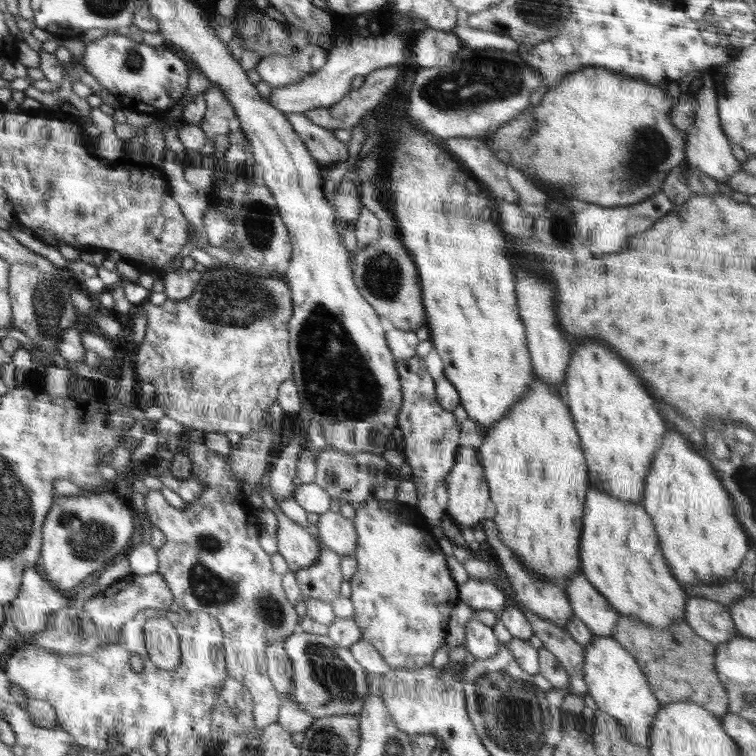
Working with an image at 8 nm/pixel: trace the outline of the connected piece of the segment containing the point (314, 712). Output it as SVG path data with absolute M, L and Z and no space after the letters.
M295 630L283 642L292 664L293 691L291 700L313 718L334 715L356 715L368 694L367 671L358 664L349 649L336 646L328 635Z

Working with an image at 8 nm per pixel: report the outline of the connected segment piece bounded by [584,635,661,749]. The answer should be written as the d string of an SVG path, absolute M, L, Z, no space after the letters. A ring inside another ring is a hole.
M594 635L591 643L585 646L584 680L587 694L595 700L597 708L619 722L630 742L648 749L650 729L661 704L636 659L613 636Z

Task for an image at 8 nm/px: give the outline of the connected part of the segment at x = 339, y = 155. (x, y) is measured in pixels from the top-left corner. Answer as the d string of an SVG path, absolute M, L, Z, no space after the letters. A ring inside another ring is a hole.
M304 113L287 114L294 132L302 139L307 151L322 166L333 165L348 158L346 143L336 139L330 129L314 124Z

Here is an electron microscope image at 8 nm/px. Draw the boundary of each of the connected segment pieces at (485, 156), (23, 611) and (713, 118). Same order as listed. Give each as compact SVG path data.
M450 137L446 138L446 146L489 191L491 197L502 199L509 209L518 204L519 194L506 179L507 164L486 147L484 141L468 137Z
M32 567L23 572L18 594L7 606L7 614L20 634L20 641L28 641L36 633L46 630L48 616L51 616L54 610L66 608L68 605L68 600L62 596L60 590L45 578L39 568Z
M708 78L704 87L695 96L695 121L686 132L685 158L686 161L700 170L700 173L717 184L726 181L741 170L741 162L732 154L731 142L724 134L717 109L717 94L714 83Z

